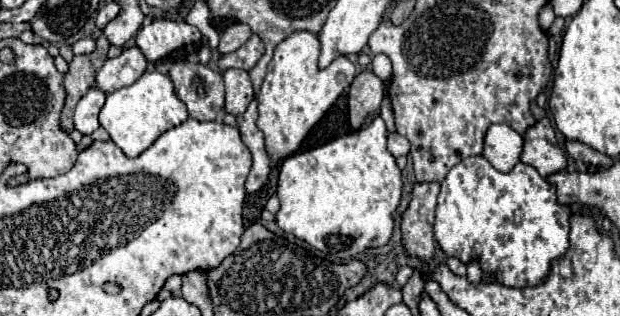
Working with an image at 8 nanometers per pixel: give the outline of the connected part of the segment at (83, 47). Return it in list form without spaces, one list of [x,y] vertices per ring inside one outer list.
[[[81,38],[79,42],[73,44],[75,54],[91,54],[91,52],[95,52],[95,48],[97,48],[97,44],[93,38]]]

